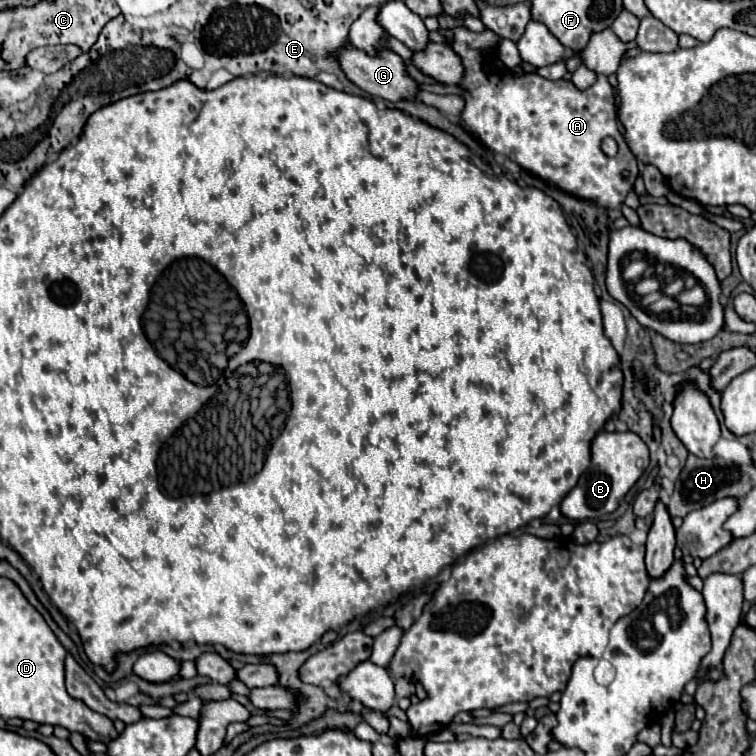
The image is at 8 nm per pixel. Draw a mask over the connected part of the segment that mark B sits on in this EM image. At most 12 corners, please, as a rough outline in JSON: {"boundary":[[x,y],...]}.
{"boundary":[[599,431],[591,465],[561,501],[573,521],[619,507],[643,475],[639,435]]}

